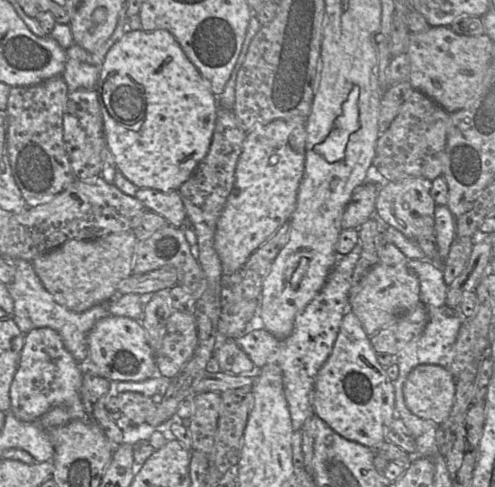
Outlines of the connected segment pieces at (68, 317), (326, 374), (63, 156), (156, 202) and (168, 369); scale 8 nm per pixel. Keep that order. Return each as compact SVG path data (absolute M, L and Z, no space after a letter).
M15 260L16 273L12 283L7 285L14 301L12 317L21 332L27 334L33 329L48 327L59 333L65 348L75 361L84 367L88 361L88 335L97 321L109 315L107 303L98 304L83 312L75 313L58 304L45 289L35 273L32 263L27 260Z
M348 310L343 316L332 352L319 370L314 384L314 413L343 438L373 448L385 440L385 431L395 415L393 383L376 359L376 351L357 316Z
M61 76L52 77L36 85L10 89L6 108L7 152L15 182L27 206L36 206L50 200L76 180L63 140L63 115L68 94L67 84Z
M138 188L134 197L145 206L146 210L152 210L160 214L170 225L182 227L183 224L186 224L187 227L191 228L187 222L185 207L178 191L162 192L157 189Z
M174 311L159 350L154 353L157 372L175 378L193 356L197 344L194 316Z

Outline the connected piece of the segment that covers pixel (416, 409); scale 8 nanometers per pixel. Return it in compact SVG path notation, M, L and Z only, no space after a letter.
M430 364L416 366L403 386L406 407L415 416L442 424L455 399L456 379L447 369Z

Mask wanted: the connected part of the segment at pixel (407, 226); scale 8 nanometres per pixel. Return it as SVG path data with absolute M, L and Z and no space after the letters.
M422 177L406 178L400 181L384 181L380 185L375 201L375 213L382 224L392 226L410 240L434 234L434 208L431 197L432 181Z

